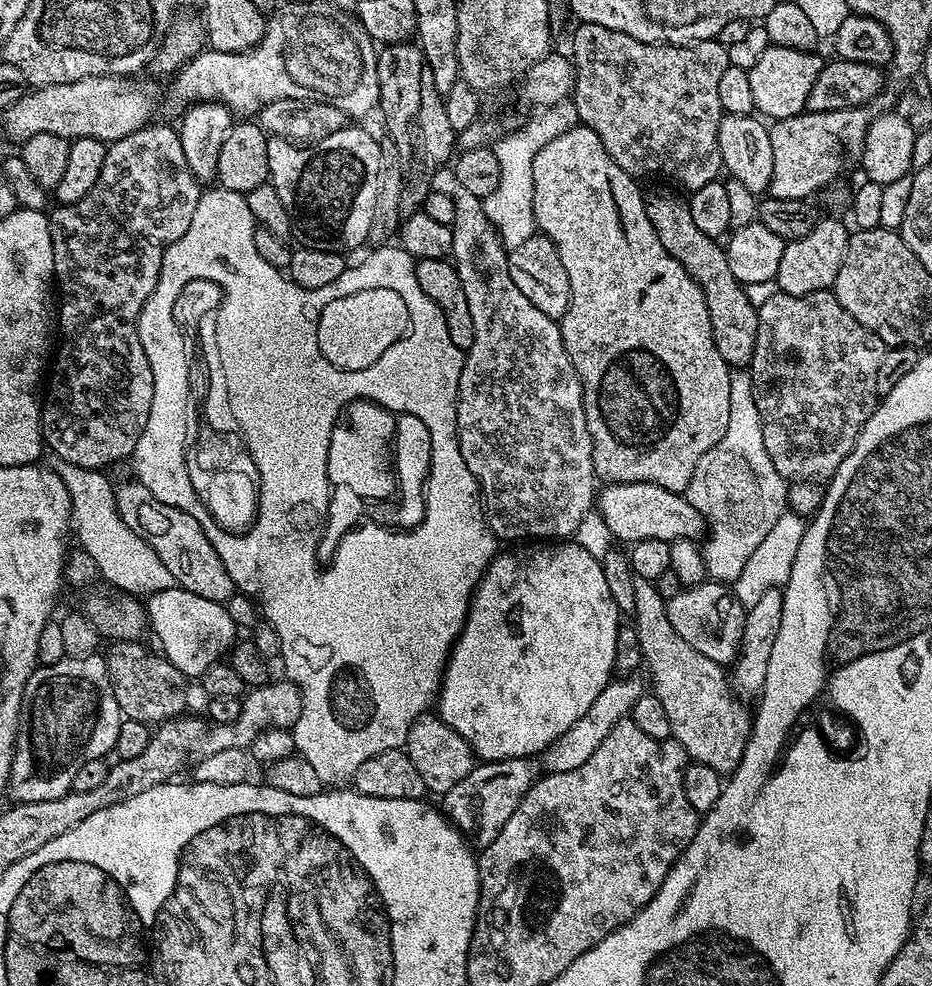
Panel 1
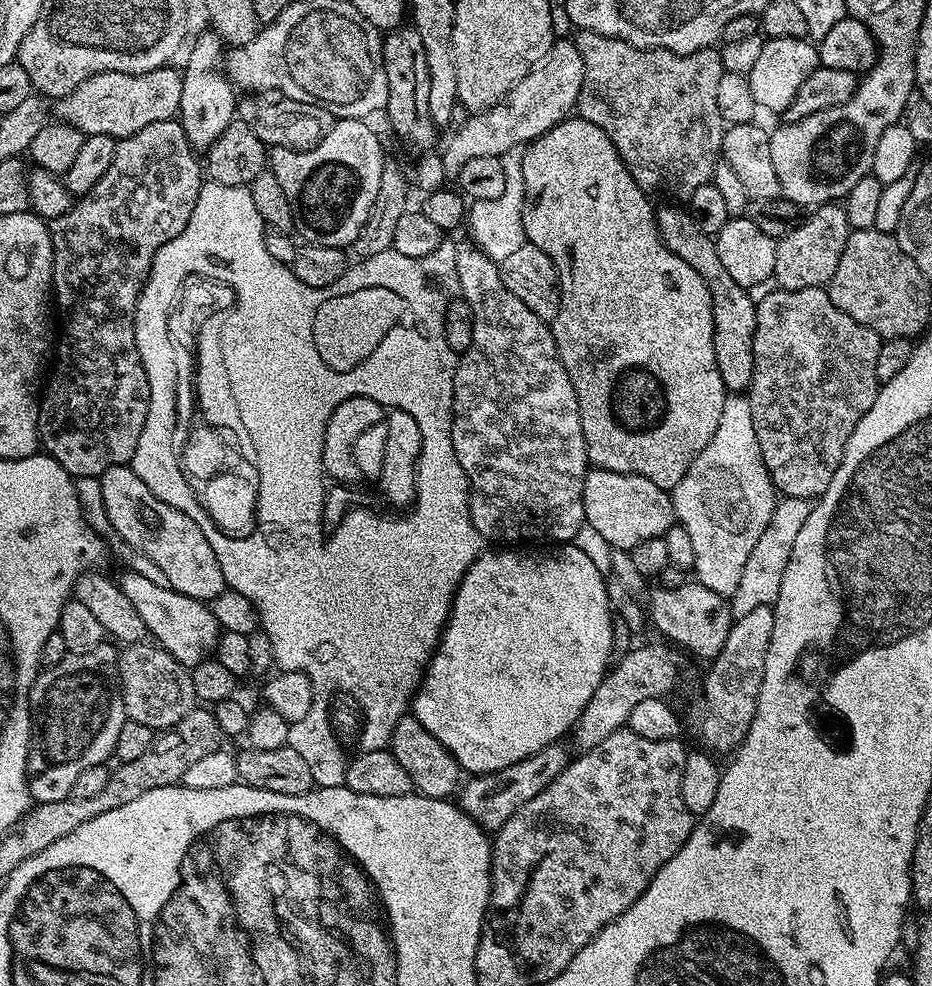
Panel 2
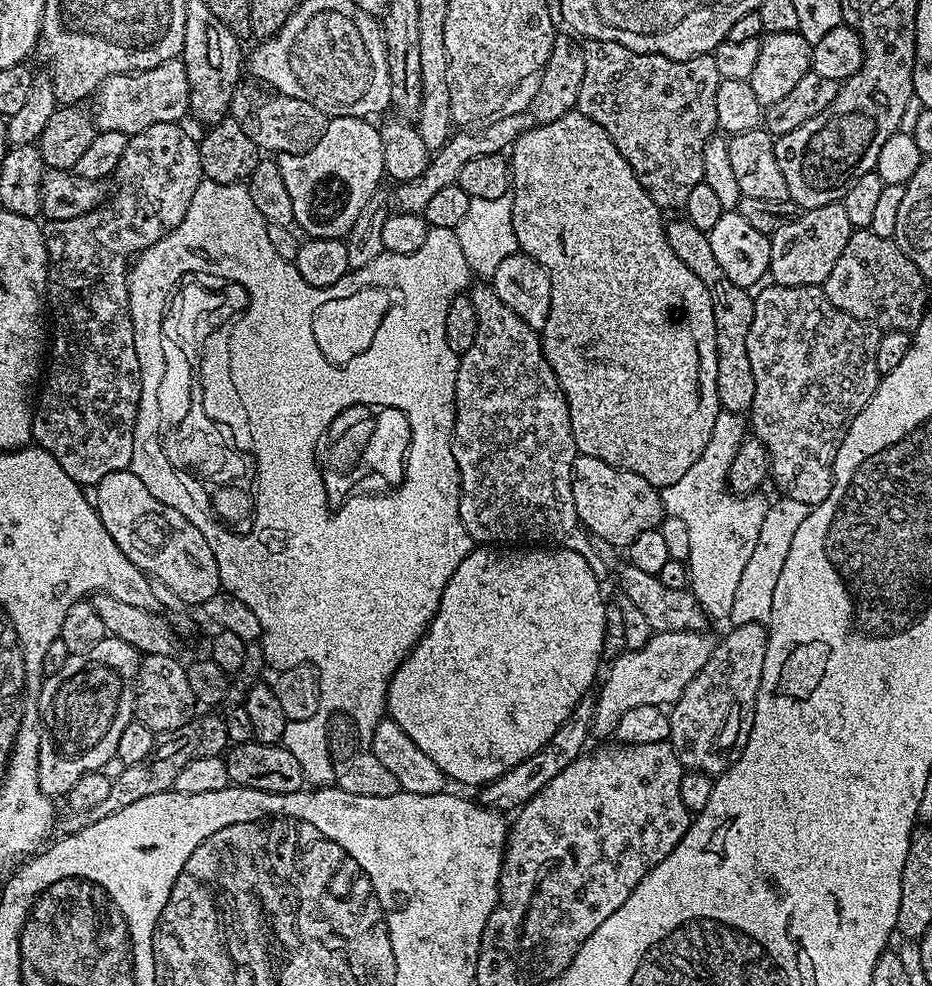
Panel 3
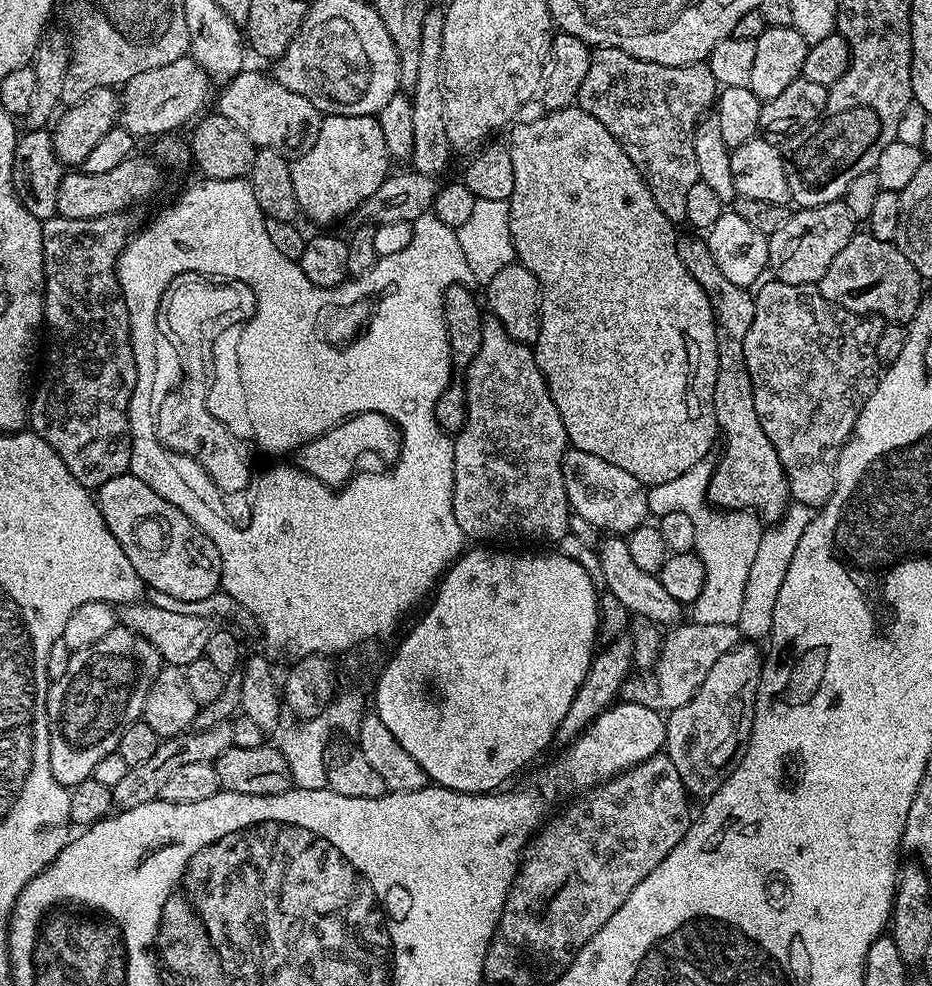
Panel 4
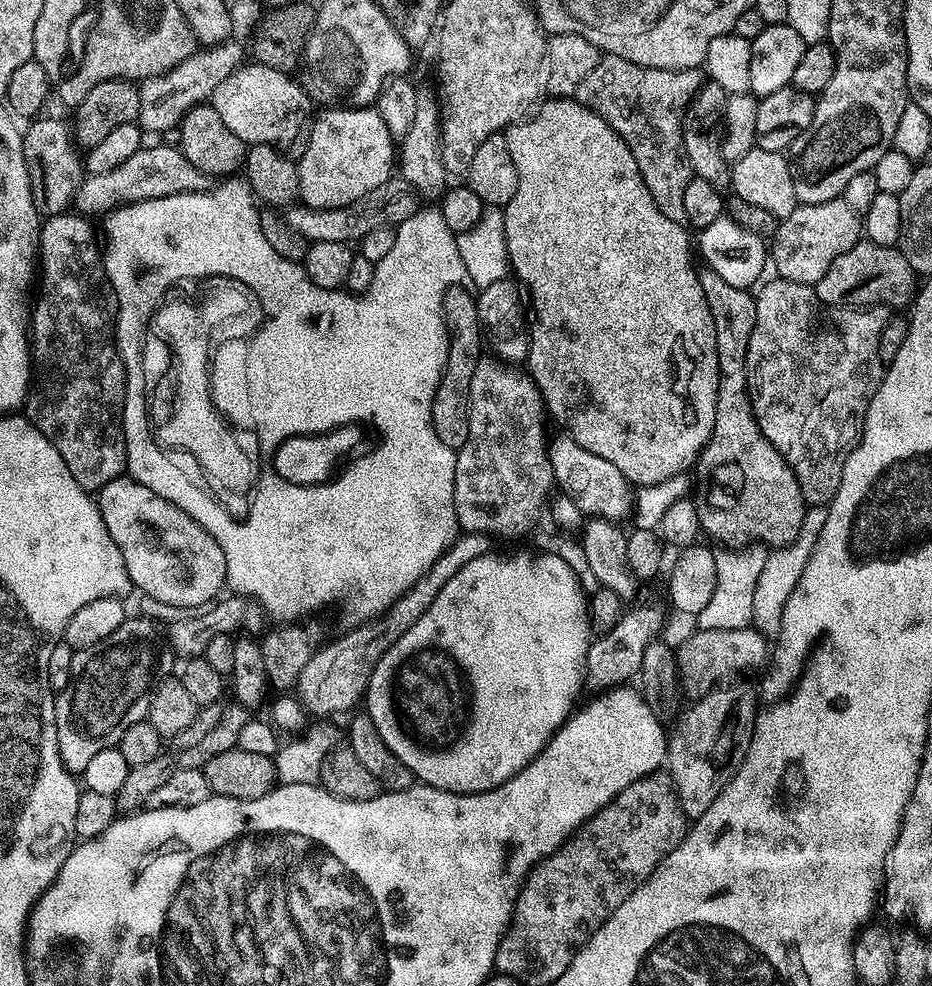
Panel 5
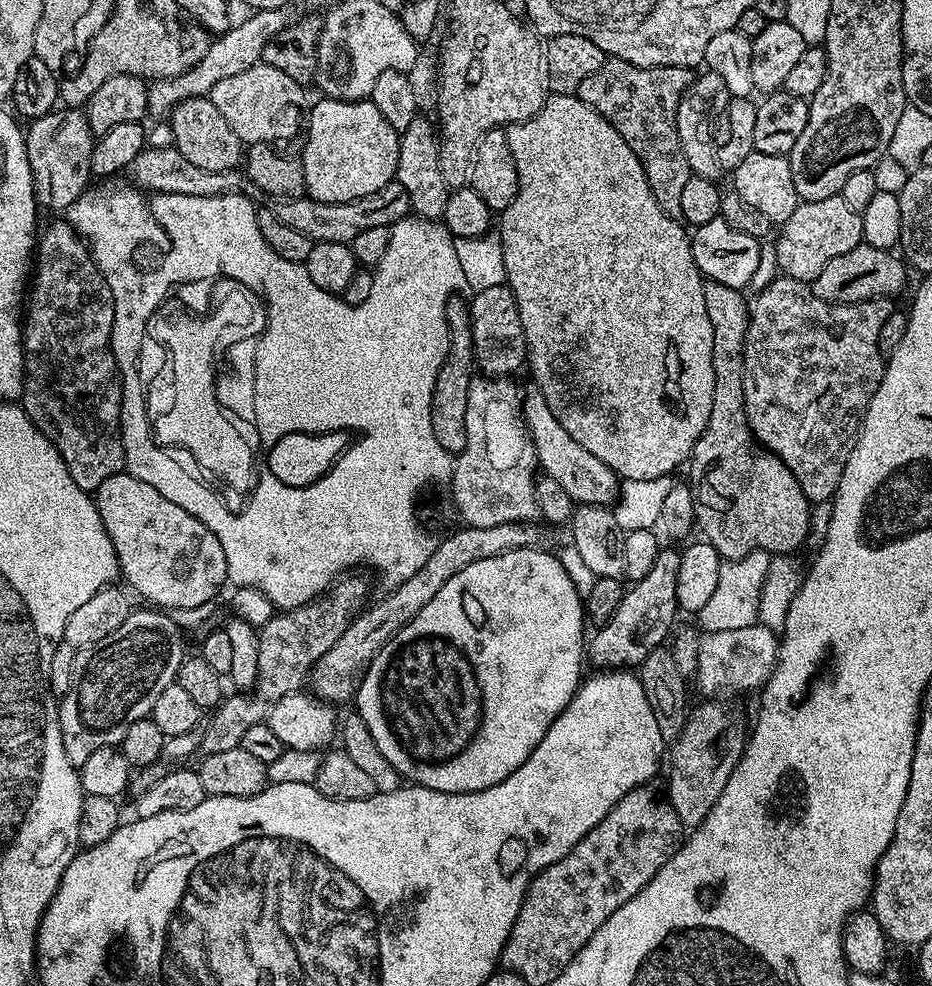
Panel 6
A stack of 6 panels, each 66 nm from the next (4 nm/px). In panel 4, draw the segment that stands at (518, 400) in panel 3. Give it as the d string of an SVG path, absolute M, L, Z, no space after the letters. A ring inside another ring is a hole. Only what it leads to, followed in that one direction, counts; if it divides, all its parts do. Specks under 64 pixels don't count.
M495 318L484 321L482 330L482 346L478 346L478 354L468 363L463 373L462 383L468 409L464 431L454 440L454 518L458 518L458 526L462 526L465 537L476 542L496 542L492 540L541 540L548 546L559 545L560 539L569 533L568 523L573 511L568 506L568 495L564 485L564 454L569 451L570 445L566 426L562 426L562 418L558 414L558 406L554 406L554 398L550 398L550 390L546 386L543 374L538 370L535 351L529 345L518 342L506 334L506 330Z

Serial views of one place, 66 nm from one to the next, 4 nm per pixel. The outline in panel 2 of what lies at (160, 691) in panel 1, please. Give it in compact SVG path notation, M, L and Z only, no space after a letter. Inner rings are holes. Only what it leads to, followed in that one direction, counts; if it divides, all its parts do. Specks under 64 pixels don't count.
M152 642L130 644L119 649L118 683L124 699L125 717L154 730L173 728L198 704L191 671L178 663L165 648Z

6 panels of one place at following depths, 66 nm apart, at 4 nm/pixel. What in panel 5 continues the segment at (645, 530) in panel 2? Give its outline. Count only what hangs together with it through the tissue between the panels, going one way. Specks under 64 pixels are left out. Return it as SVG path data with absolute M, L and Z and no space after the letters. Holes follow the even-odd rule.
M566 434L551 441L548 457L552 463L552 479L555 487L565 496L573 500L578 510L588 518L615 520L624 522L629 519L634 508L634 488L628 479L606 458L598 458L598 454L590 454L590 450L582 450L578 442L574 442Z

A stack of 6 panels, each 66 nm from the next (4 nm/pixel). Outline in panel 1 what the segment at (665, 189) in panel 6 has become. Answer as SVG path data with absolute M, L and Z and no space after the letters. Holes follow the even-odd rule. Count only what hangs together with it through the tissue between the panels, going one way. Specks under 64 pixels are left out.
M580 24L572 40L571 59L576 66L576 84L571 103L576 105L579 123L594 130L606 146L606 154L634 178L665 176L677 180L689 193L698 191L721 175L718 126L722 109L718 102L718 81L727 70L728 49L719 39L690 44L643 44L630 34L606 30L606 26Z

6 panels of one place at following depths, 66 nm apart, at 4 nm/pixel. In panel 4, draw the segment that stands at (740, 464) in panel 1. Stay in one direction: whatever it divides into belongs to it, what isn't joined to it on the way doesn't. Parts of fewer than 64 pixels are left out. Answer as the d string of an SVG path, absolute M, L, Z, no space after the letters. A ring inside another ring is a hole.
M705 458L690 466L686 474L674 478L674 482L651 485L647 489L648 510L656 518L670 511L682 511L694 522L694 551L706 566L706 586L702 586L702 594L698 594L690 606L691 619L706 626L737 625L743 608L746 580L766 528L761 517L751 510L721 510L708 503L708 483L713 467L713 461Z

